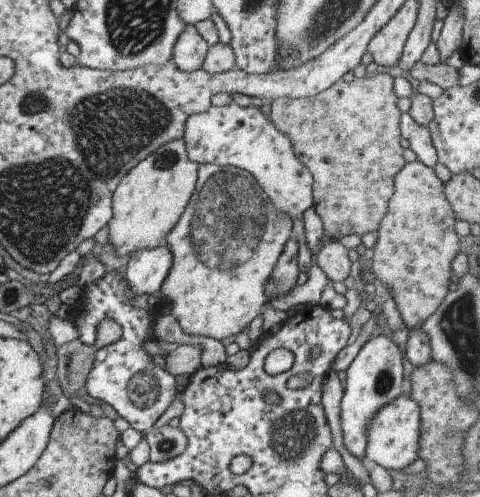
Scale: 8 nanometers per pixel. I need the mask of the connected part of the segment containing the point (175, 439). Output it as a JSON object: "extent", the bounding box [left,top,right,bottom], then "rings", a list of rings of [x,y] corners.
{"extent":[145,424,186,464],"rings":[[[166,424],[149,430],[145,442],[148,444],[148,461],[157,464],[179,456],[185,450],[186,436],[178,427]]]}

